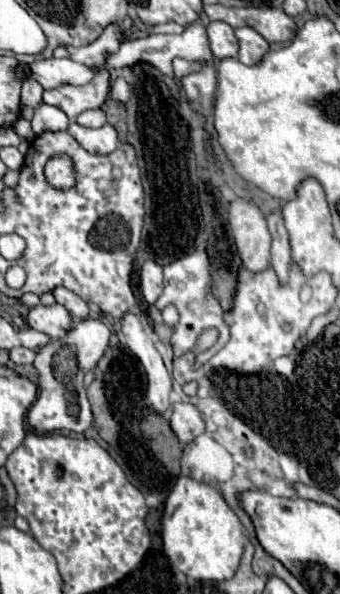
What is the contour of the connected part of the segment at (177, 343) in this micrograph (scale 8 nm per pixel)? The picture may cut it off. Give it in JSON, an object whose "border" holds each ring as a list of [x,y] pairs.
{"border":[[[190,252],[184,258],[178,258],[176,262],[164,266],[164,292],[156,300],[156,308],[162,310],[168,304],[176,304],[176,308],[180,312],[178,328],[172,334],[172,348],[174,348],[176,356],[186,354],[188,350],[192,350],[198,336],[208,328],[218,330],[218,340],[210,350],[200,352],[196,356],[196,366],[204,364],[208,358],[212,358],[228,342],[230,334],[228,334],[228,328],[224,326],[224,320],[222,320],[222,308],[220,308],[218,300],[212,296],[212,290],[210,290],[210,259],[207,252]]]}

